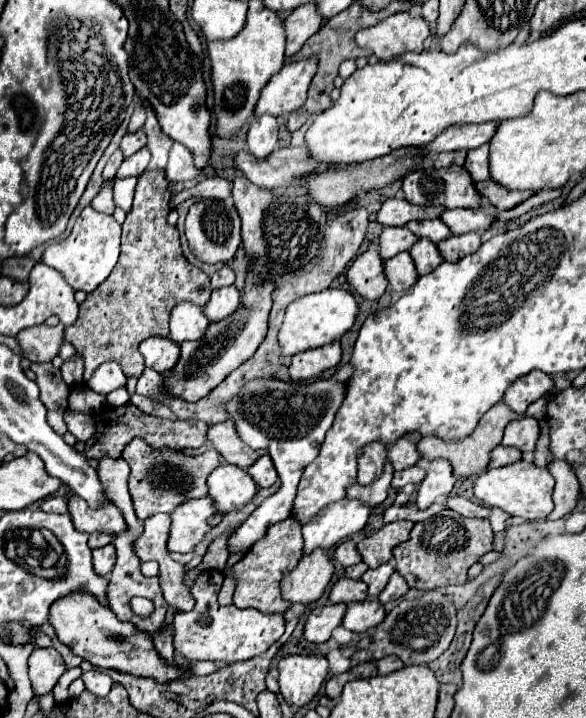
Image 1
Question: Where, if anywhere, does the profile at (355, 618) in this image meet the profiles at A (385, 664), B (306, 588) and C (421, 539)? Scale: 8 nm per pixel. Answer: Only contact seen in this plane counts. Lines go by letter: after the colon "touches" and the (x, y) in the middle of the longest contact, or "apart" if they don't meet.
A: apart
B: apart
C: apart

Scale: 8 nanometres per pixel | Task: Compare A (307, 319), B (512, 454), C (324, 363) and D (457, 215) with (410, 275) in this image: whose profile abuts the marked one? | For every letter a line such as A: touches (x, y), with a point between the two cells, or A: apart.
A: apart
B: apart
C: apart
D: apart

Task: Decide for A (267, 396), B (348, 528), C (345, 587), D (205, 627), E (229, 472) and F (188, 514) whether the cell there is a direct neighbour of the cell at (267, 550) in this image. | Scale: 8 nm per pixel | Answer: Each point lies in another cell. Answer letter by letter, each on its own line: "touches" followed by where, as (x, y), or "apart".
A: touches (265, 532)
B: touches (302, 538)
C: apart
D: touches (256, 609)
E: apart
F: apart

